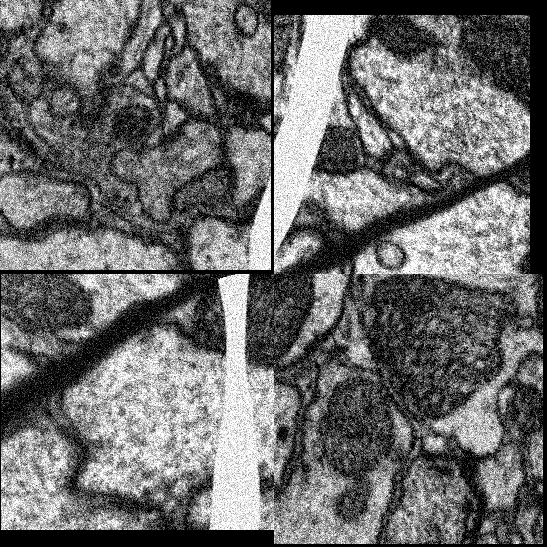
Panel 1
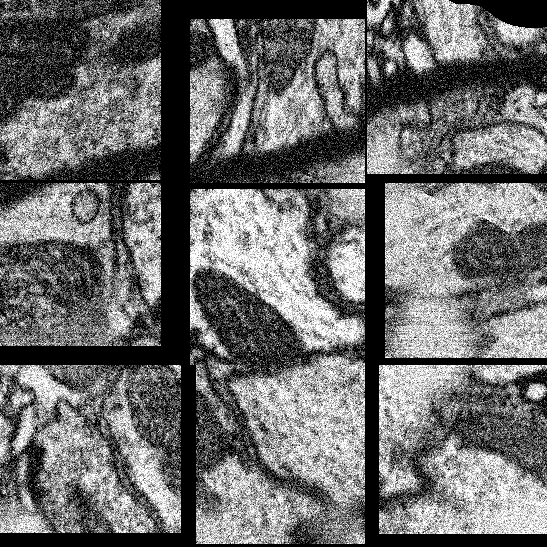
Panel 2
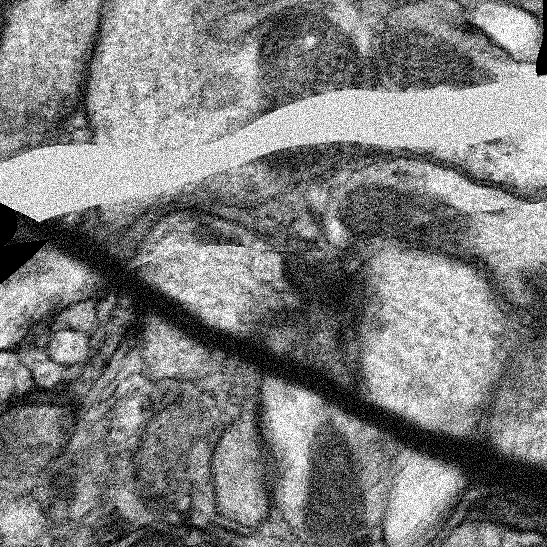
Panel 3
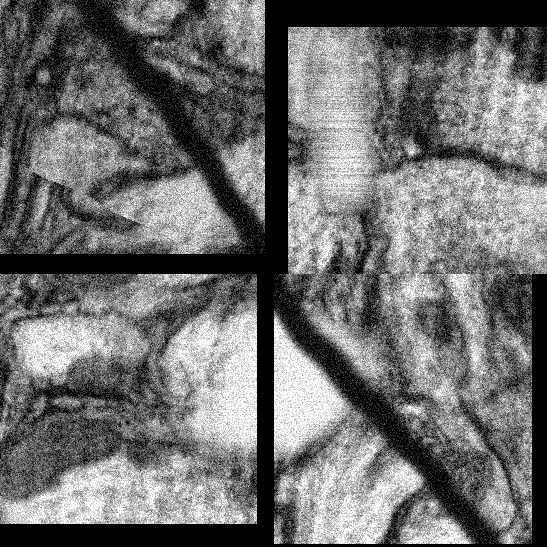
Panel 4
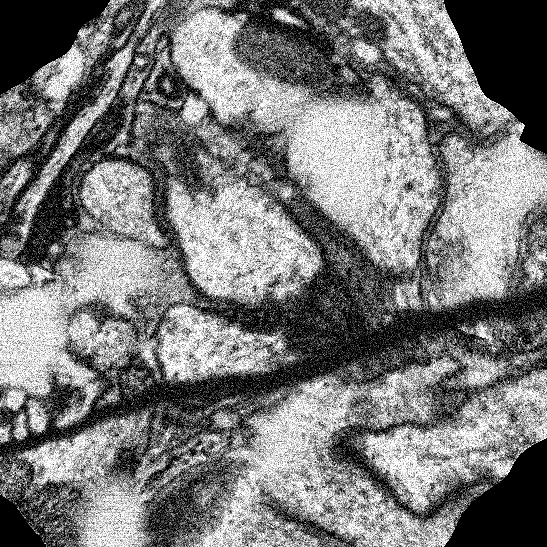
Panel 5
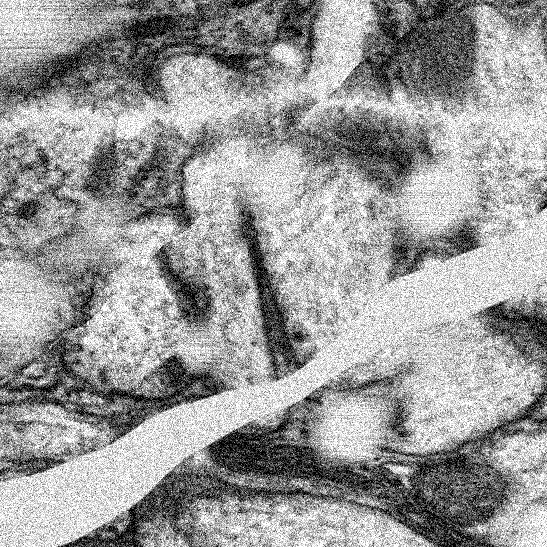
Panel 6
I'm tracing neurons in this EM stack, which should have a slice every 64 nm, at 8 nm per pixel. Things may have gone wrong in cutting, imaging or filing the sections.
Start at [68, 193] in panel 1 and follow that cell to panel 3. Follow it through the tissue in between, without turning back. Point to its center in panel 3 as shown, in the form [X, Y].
[239, 488]

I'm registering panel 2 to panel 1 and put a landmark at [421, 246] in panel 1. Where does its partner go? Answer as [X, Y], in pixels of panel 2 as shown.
[62, 194]

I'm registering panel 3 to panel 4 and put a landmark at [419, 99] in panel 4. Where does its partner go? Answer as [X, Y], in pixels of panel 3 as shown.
[23, 121]

